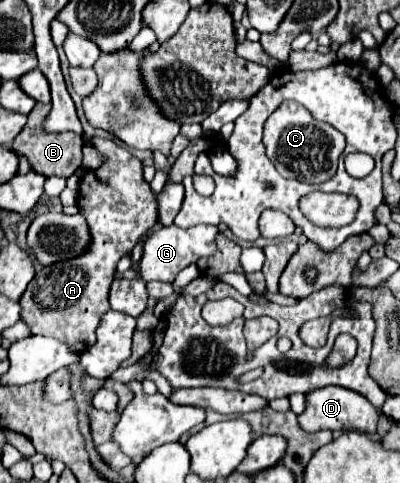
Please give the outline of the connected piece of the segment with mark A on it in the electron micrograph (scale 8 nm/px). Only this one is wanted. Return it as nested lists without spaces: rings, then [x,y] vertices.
[[[94,138],[94,146],[106,156],[106,164],[100,166],[98,170],[88,170],[84,174],[80,182],[80,200],[78,200],[80,214],[88,220],[88,226],[92,230],[92,250],[88,250],[88,254],[82,254],[80,258],[72,258],[68,262],[58,262],[56,266],[40,268],[20,298],[22,320],[30,326],[32,334],[50,336],[68,342],[72,350],[76,350],[78,354],[88,350],[88,346],[96,342],[96,328],[100,324],[100,318],[110,308],[108,292],[114,280],[114,270],[118,260],[136,246],[136,242],[142,238],[142,234],[148,228],[156,224],[156,196],[152,194],[150,186],[142,178],[142,168],[144,168],[142,162],[136,156],[132,156],[126,148],[114,144],[112,140]]]

